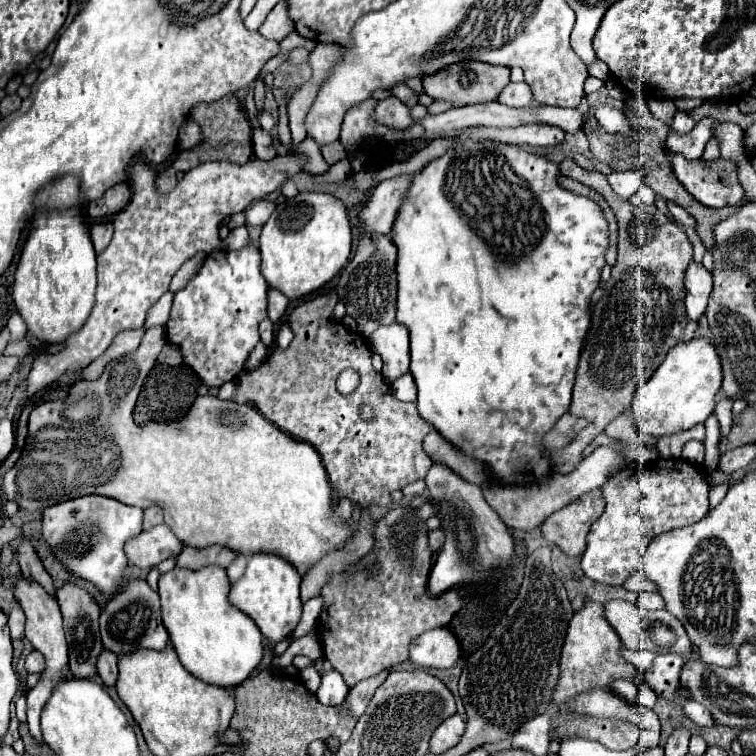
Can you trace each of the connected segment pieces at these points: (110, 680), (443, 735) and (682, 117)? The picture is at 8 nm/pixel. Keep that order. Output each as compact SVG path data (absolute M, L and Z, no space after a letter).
M103 649L97 657L97 673L105 685L115 685L119 669L117 669L117 655L113 651Z
M453 715L443 725L439 725L431 737L431 753L445 753L447 749L455 747L465 733L465 721L461 715Z
M677 111L675 117L673 117L673 129L679 131L679 133L689 133L693 129L695 121L693 117L687 113L687 111Z

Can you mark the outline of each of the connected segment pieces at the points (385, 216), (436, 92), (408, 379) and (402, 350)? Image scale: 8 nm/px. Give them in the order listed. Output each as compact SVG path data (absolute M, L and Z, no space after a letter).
M401 175L383 181L367 197L367 203L359 211L359 223L365 235L389 235L397 209L407 193L411 175Z
M459 61L445 69L439 69L429 77L423 77L423 89L427 95L431 95L437 101L451 101L455 107L497 101L497 95L507 83L509 83L509 67L489 65L481 61Z
M407 373L401 381L395 381L391 385L393 389L393 395L399 399L399 401L405 401L405 403L415 403L417 399L417 387L415 387L415 381L413 377Z
M393 323L381 327L369 337L371 349L383 359L383 379L391 385L395 379L409 371L409 333L405 325Z

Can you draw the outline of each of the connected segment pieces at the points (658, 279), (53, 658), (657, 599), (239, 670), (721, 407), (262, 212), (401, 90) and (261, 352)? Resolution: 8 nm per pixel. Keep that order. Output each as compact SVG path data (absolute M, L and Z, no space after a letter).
M563 159L561 161L561 173L577 179L585 185L589 185L591 189L595 189L597 193L601 193L605 197L605 201L609 203L609 207L613 209L617 223L619 223L619 255L617 255L617 263L611 271L611 279L605 283L605 293L601 297L601 301L595 305L593 309L593 319L591 319L591 329L589 329L589 337L585 339L583 345L583 353L581 353L581 361L579 361L579 369L577 369L577 379L575 379L575 391L573 391L573 399L571 399L571 407L569 413L575 417L583 417L587 419L587 427L581 429L577 433L577 437L561 447L555 449L551 453L551 469L557 473L569 473L573 467L577 467L577 463L583 459L583 449L591 443L591 439L599 433L605 431L605 427L617 417L621 415L629 405L631 405L631 397L635 393L635 389L645 383L655 369L661 365L661 361L665 359L667 351L683 341L689 341L695 335L697 323L689 321L685 317L685 307L683 307L683 297L685 297L685 271L689 267L689 263L693 261L693 245L687 239L685 231L665 213L661 213L657 207L635 207L631 201L619 197L613 193L613 189L607 183L607 177L593 171L583 171L573 159Z
M19 575L13 581L13 595L15 599L21 603L21 609L27 617L27 625L25 625L25 637L31 641L31 645L43 653L45 661L47 661L47 669L41 673L43 679L39 681L39 685L35 689L31 689L27 693L27 725L31 735L37 741L43 741L41 737L41 727L39 727L39 717L41 711L51 695L51 691L55 689L55 685L61 681L61 671L63 667L67 667L67 641L65 641L65 633L63 633L63 621L61 621L61 611L57 605L57 599L53 595L49 595L37 581L33 579L25 579L23 575Z
M643 592L639 595L636 603L641 609L660 610L665 608L665 602L661 595L655 592Z
M217 565L201 567L197 571L175 567L169 573L163 573L159 577L163 625L169 633L171 645L175 647L183 667L195 677L199 677L201 681L207 681L213 685L217 683L223 687L237 687L259 665L263 657L263 645L261 645L261 631L257 629L255 621L229 603L229 589L231 589L231 583L229 583L227 571Z
M721 397L721 399L717 401L715 415L717 415L719 423L721 423L721 435L729 433L729 421L733 419L733 415L731 415L731 405L733 405L733 399L729 399L729 397Z
M257 201L251 207L247 207L245 217L247 217L247 225L263 225L269 215L275 210L275 203L271 201Z
M397 83L397 85L395 85L395 89L393 89L393 93L395 93L395 95L397 95L405 105L409 105L409 107L417 105L417 103L419 103L419 95L421 95L421 93L411 91L405 83Z
M257 345L253 351L251 351L251 355L249 355L249 359L247 359L247 363L245 363L245 369L255 369L257 365L261 365L263 361L265 361L265 357L267 357L267 347L265 345Z

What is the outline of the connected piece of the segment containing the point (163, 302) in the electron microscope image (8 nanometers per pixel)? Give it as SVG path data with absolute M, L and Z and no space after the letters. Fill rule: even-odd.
M165 293L147 313L147 327L151 325L165 325L169 319L169 311L171 311L171 303L173 303L173 293ZM151 319L151 321L149 321Z

